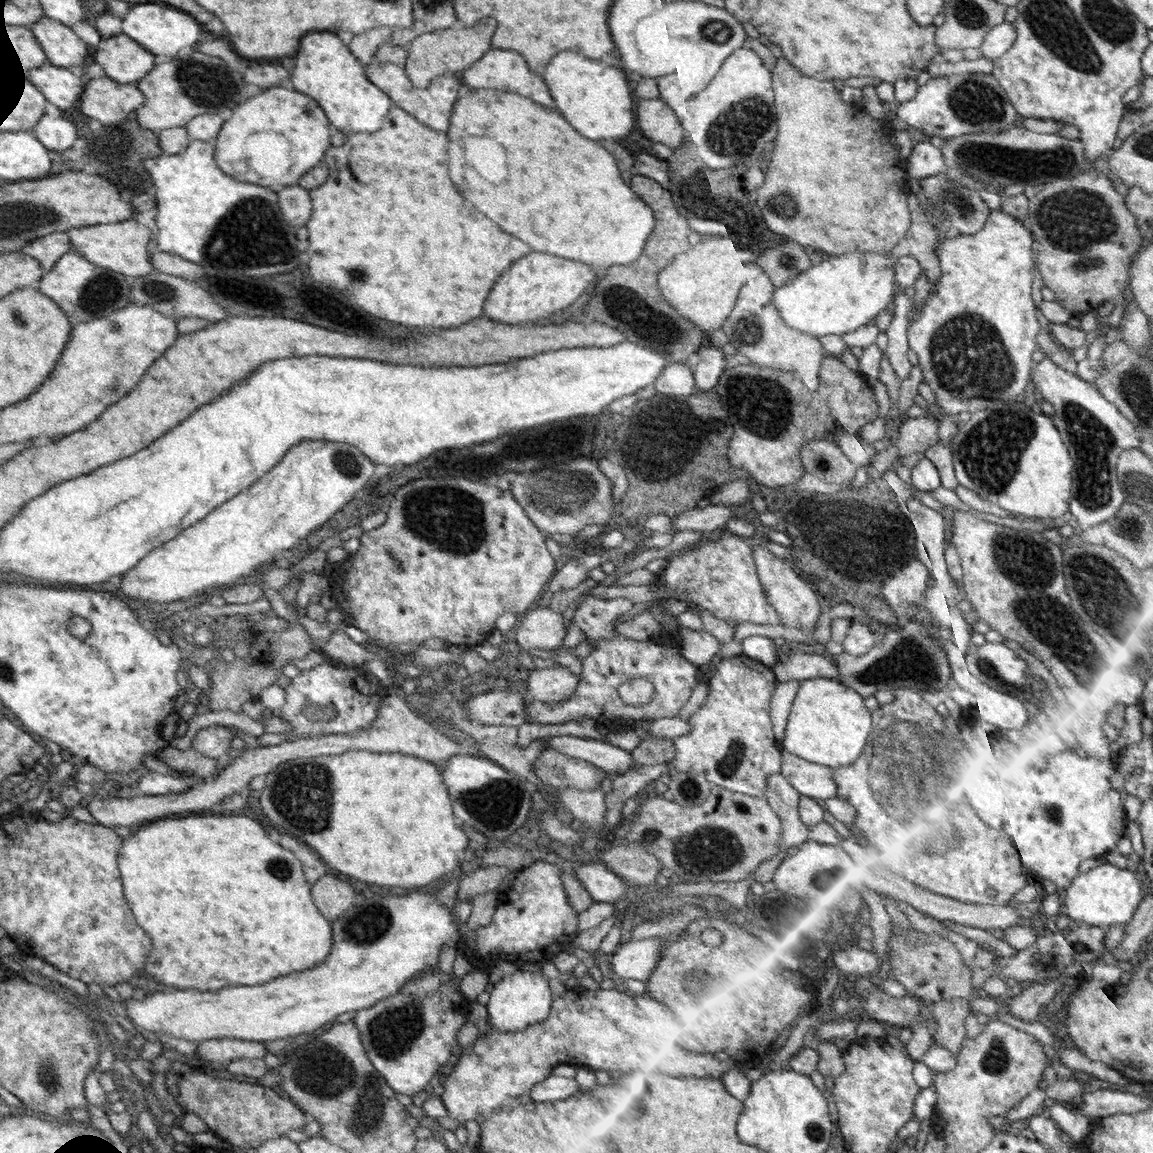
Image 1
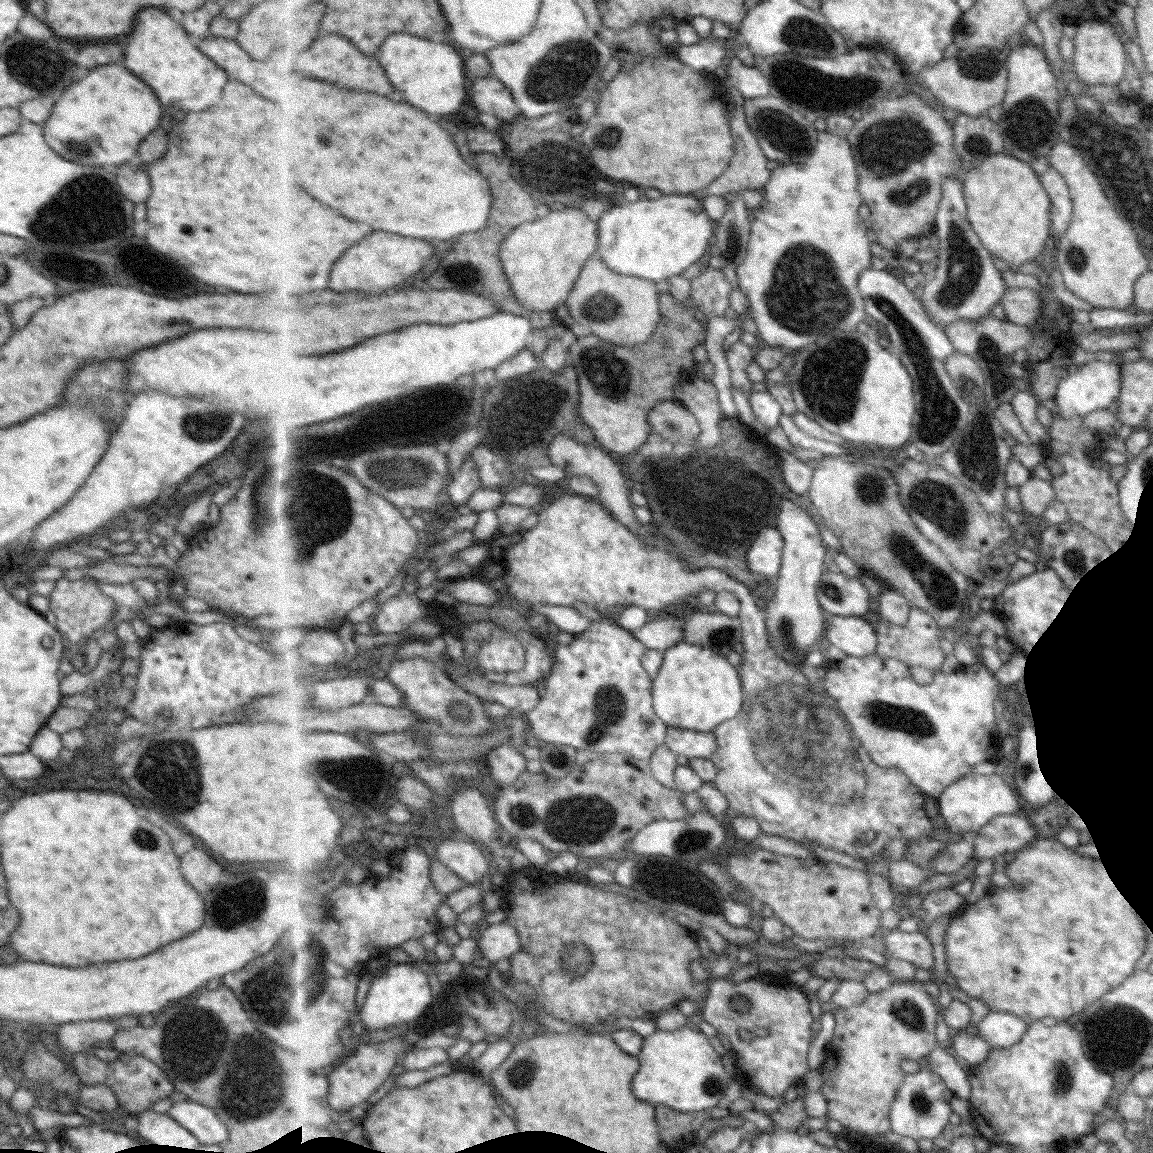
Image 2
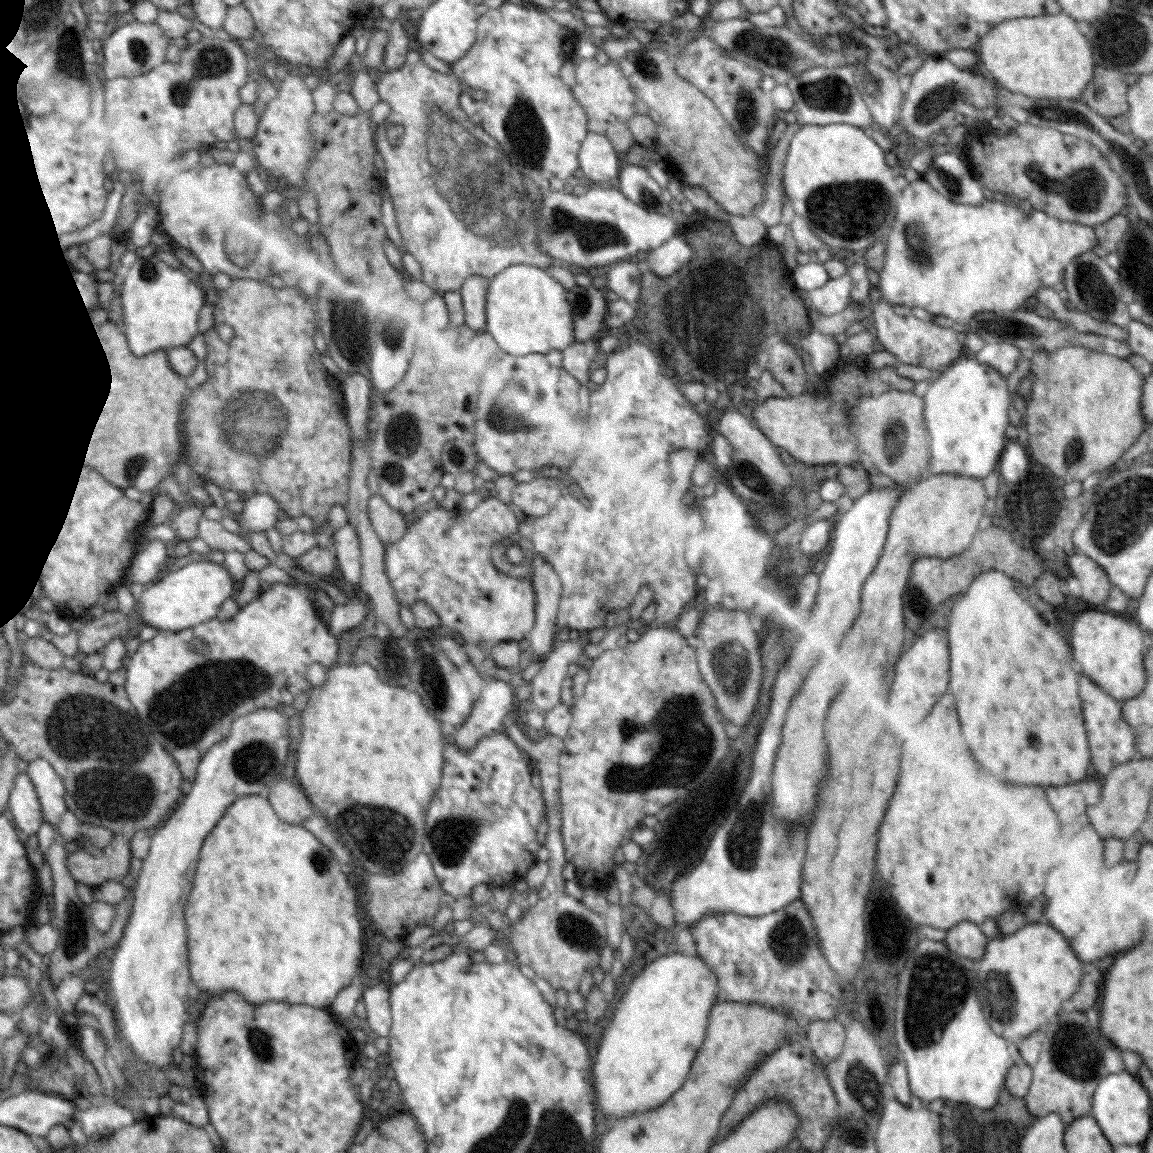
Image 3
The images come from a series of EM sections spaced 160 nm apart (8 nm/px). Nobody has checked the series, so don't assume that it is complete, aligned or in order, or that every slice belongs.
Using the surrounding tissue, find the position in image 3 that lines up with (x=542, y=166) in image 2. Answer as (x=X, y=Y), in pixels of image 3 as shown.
(x=1034, y=521)

